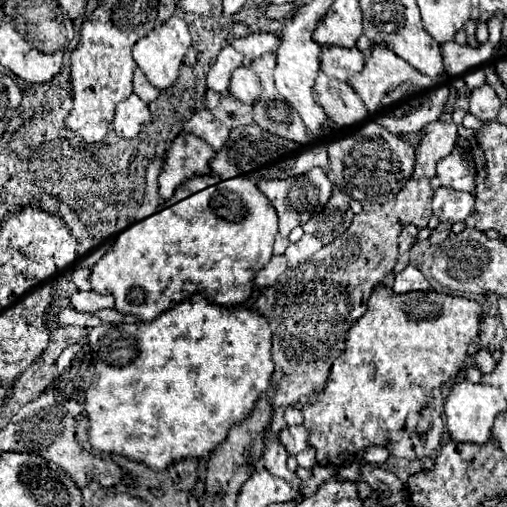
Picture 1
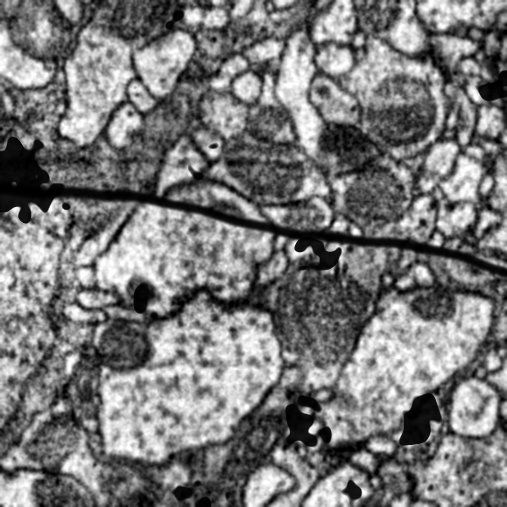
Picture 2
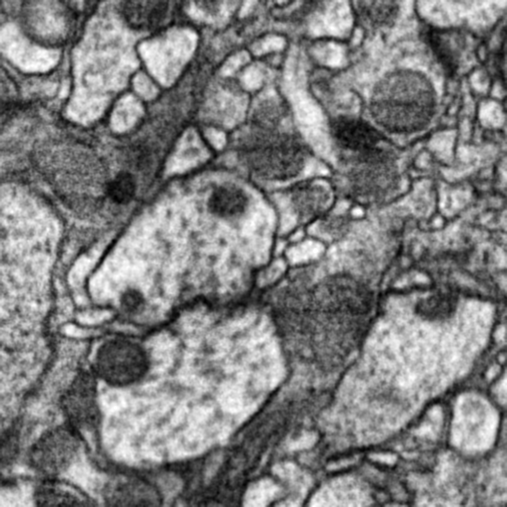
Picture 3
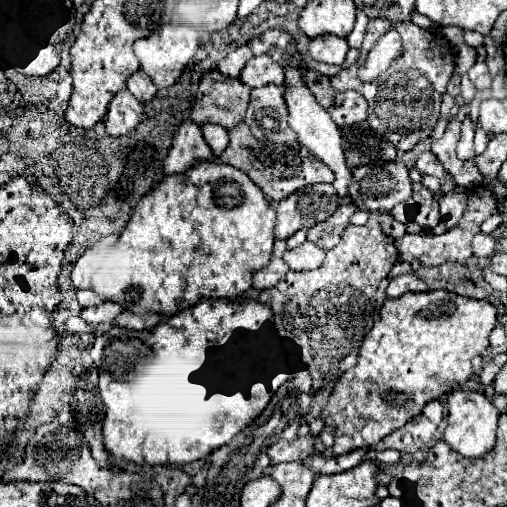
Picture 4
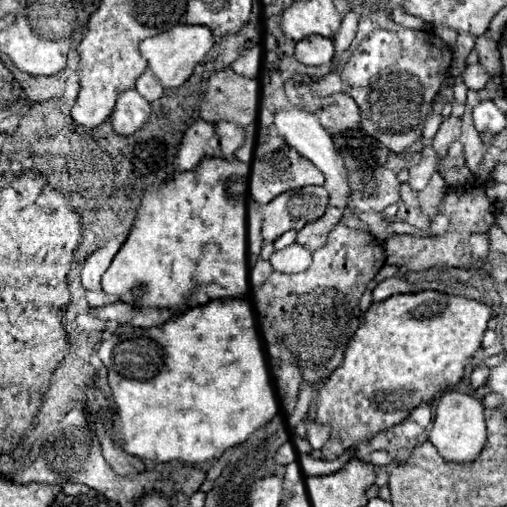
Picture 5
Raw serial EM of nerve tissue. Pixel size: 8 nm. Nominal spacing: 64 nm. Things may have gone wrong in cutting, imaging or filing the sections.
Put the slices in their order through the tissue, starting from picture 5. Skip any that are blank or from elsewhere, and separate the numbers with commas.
5, 4, 3, 2, 1

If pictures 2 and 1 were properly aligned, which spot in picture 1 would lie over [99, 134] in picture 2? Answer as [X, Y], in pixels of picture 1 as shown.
[106, 127]

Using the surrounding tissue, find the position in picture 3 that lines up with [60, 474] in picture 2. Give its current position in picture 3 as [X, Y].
[57, 480]

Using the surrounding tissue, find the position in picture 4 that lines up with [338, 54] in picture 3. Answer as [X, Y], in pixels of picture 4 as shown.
[340, 50]

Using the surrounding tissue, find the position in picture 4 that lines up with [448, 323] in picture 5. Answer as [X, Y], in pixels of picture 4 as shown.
[458, 322]

